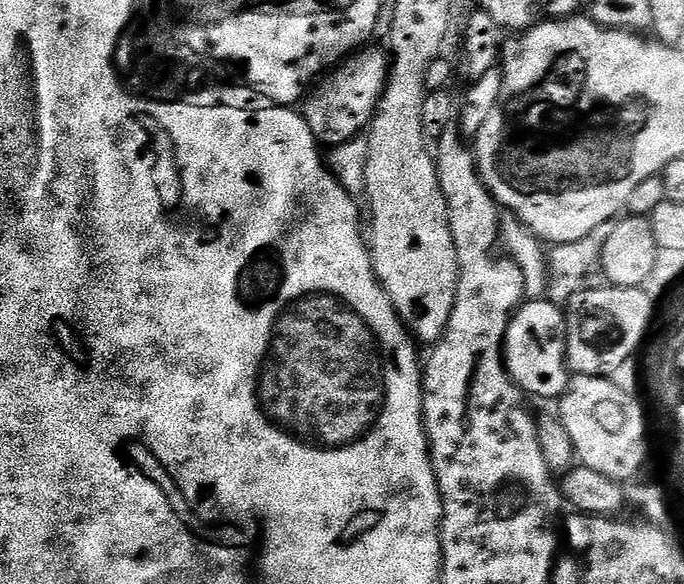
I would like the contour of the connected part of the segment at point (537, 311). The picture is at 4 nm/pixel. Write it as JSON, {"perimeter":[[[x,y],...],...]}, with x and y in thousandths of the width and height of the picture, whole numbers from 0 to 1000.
{"perimeter":[[[768,512],[760,529],[749,539],[746,558],[740,565],[737,580],[737,625],[743,628],[743,644],[760,664],[762,671],[773,680],[785,678],[789,685],[817,687],[825,670],[830,666],[833,632],[830,608],[827,606],[827,534],[823,526],[806,521],[806,512],[794,514]]]}

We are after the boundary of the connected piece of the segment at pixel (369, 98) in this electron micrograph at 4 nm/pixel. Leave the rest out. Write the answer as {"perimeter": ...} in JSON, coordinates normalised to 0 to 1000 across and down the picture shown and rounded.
{"perimeter":[[[534,79],[507,98],[496,115],[481,122],[455,152],[456,166],[453,158],[449,166],[450,180],[442,185],[442,197],[449,205],[459,236],[469,248],[490,250],[522,238],[542,214],[550,187],[556,183],[561,154],[567,149],[570,122],[569,91],[563,84],[560,89],[556,82],[544,80]]]}

